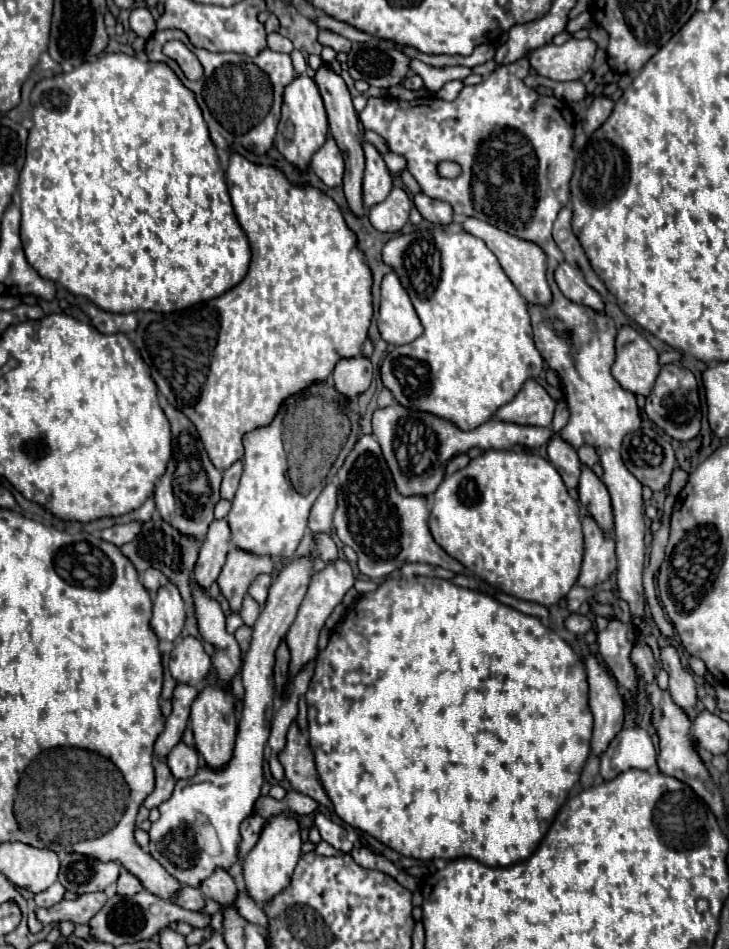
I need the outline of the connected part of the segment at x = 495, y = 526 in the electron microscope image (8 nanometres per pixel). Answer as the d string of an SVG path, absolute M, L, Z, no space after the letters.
M486 449L482 455L470 459L470 463L464 469L458 469L456 473L448 475L442 485L436 489L434 493L434 503L432 503L432 511L430 511L430 533L434 537L434 541L454 559L458 559L466 569L470 569L476 577L484 579L486 583L498 587L500 591L514 595L518 599L526 599L526 601L534 601L540 603L544 607L552 607L556 603L560 603L560 599L564 599L568 595L568 591L574 587L578 573L580 573L580 563L582 563L582 555L584 555L584 545L582 545L582 527L580 527L580 519L578 519L578 503L568 495L568 489L560 477L560 473L550 465L550 461L546 461L544 457L540 457L538 453L532 451L512 451L512 449L504 449L504 451L496 451L496 449Z

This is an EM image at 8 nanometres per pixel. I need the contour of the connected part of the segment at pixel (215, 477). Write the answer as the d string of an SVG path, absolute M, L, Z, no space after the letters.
M160 399L160 403L172 425L172 459L166 473L156 483L156 509L168 525L174 525L174 529L186 533L186 537L198 537L198 541L202 541L210 521L214 519L214 505L220 499L222 471L218 471L208 459L196 427L178 409L170 407L166 399Z

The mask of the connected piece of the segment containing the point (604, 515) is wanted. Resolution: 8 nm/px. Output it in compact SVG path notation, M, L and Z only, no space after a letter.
M582 465L582 475L580 475L580 485L578 485L578 493L580 493L580 501L582 505L592 513L592 517L596 519L596 523L608 533L612 533L612 505L610 505L610 495L606 485L596 477L596 473Z

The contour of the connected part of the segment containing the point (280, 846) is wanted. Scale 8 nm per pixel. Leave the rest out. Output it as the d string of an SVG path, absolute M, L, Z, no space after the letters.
M284 813L274 815L266 821L264 829L260 831L258 843L252 847L252 851L244 859L244 881L246 889L252 895L252 899L260 905L268 903L276 893L280 893L294 873L294 867L300 857L300 825L294 817L288 817Z

